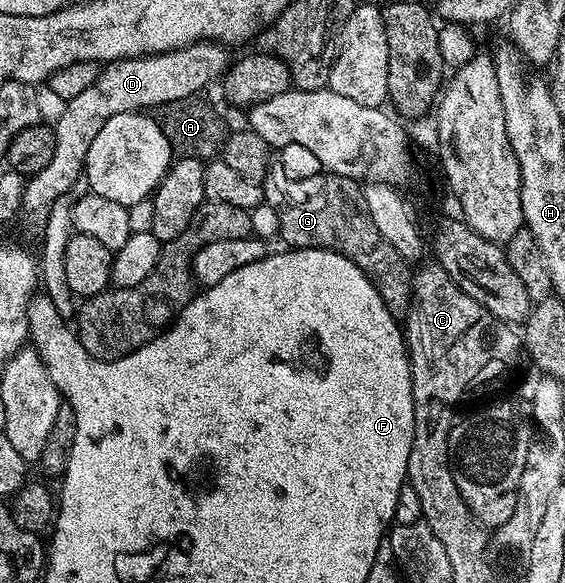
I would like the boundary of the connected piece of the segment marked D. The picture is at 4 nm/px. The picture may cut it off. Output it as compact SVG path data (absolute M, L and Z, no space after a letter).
M192 42L178 50L169 50L166 54L146 54L140 58L121 58L118 62L110 62L98 73L95 84L75 100L64 103L60 108L61 115L53 126L55 136L55 152L51 156L47 168L32 175L25 183L25 195L21 201L23 219L29 226L44 227L52 212L53 202L69 194L68 190L83 178L87 148L91 148L91 140L99 136L99 128L111 120L111 116L149 112L168 102L191 98L202 93L208 82L222 77L231 65L231 57L224 45L216 42Z

